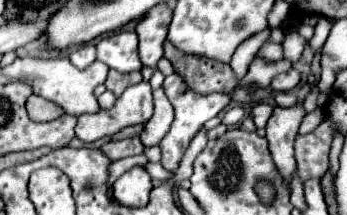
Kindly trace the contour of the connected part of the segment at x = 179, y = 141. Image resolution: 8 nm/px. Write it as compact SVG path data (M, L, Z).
M175 74L175 76L165 78L165 94L167 94L169 102L171 102L173 108L175 108L175 120L173 120L173 124L171 124L171 128L169 128L169 132L167 132L167 136L159 142L159 148L161 148L161 164L163 164L163 168L169 170L169 172L173 172L173 170L179 166L181 156L183 156L185 148L189 146L191 138L199 132L199 128L201 128L207 120L211 120L213 116L217 116L217 114L231 102L231 94L233 94L233 92L199 94L199 92L191 90L181 76Z

